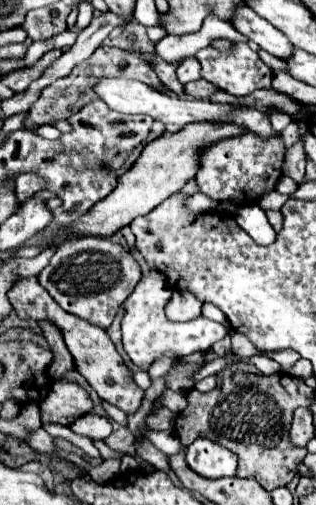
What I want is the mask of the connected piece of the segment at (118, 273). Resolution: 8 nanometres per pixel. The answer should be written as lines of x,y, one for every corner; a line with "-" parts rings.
82,237
62,243
50,263
40,271
38,281
64,311
82,317
100,329
108,329
140,277
140,265
122,245
102,237

